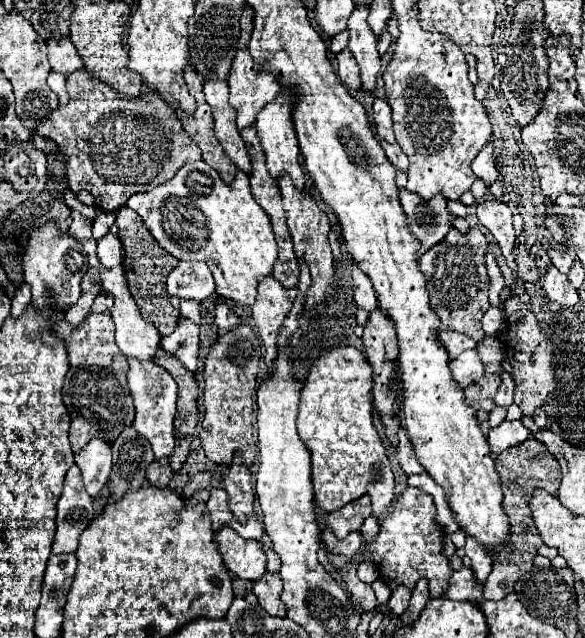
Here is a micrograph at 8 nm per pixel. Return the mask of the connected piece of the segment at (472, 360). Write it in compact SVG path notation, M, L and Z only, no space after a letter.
M465 350L461 356L449 362L449 368L461 388L467 388L483 376L483 364L477 350Z

